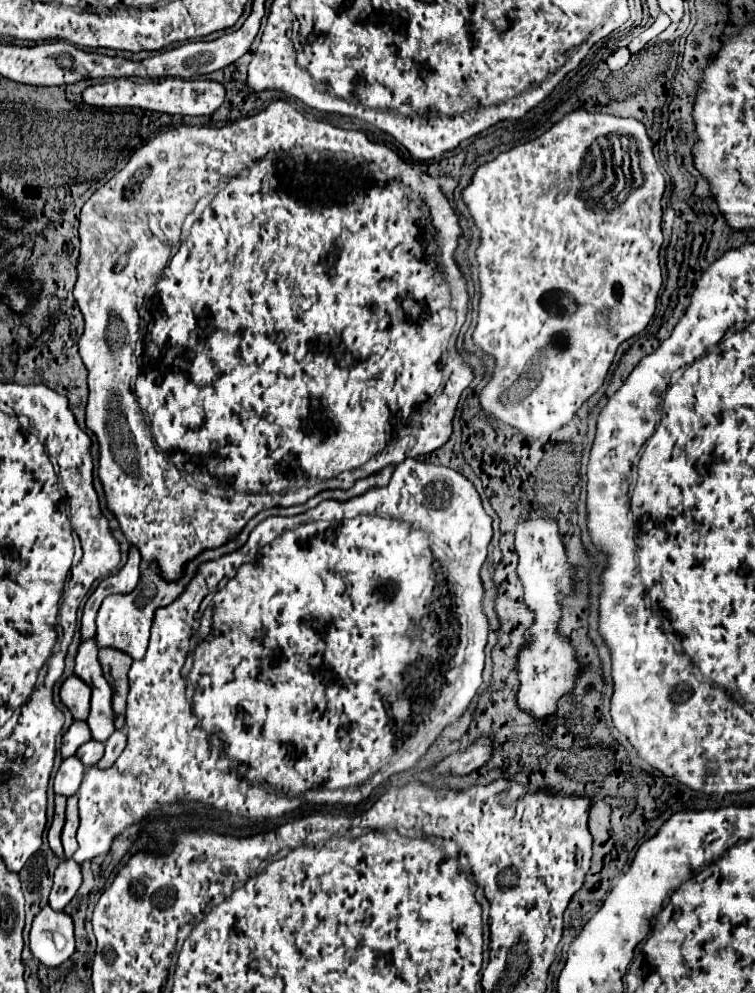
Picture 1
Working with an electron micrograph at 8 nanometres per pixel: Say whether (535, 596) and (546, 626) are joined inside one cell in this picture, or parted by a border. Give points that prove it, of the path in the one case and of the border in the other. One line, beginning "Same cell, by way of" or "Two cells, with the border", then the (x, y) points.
Same cell, by way of (545, 611)

